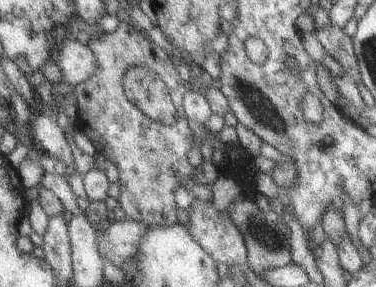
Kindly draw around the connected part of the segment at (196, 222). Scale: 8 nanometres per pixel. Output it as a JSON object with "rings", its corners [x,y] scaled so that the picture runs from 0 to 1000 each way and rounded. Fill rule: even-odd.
{"rings":[[[519,690],[500,742],[503,767],[487,784],[521,850],[577,920],[614,930],[660,916],[644,819],[606,760],[598,728],[580,742],[561,700],[540,711]]]}

